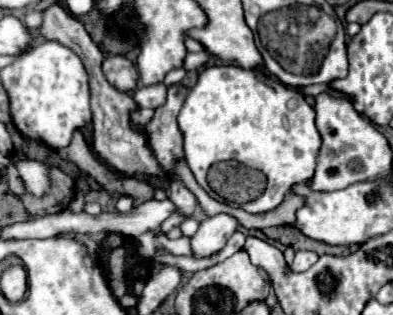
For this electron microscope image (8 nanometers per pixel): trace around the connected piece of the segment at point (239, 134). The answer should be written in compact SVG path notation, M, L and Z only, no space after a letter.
M239 65L207 67L199 73L195 87L187 93L177 121L183 133L185 163L193 171L197 183L215 200L223 201L207 185L207 179L205 179L209 167L215 161L235 159L265 173L267 189L263 191L259 199L251 201L251 205L245 205L247 211L255 211L255 213L265 213L275 209L295 183L303 183L311 179L315 173L315 157L321 147L321 137L319 137L319 131L315 129L315 111L299 91L283 85L279 79L271 75L261 75L253 69L243 69Z

